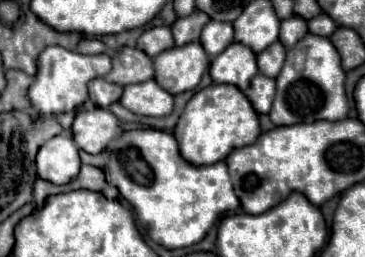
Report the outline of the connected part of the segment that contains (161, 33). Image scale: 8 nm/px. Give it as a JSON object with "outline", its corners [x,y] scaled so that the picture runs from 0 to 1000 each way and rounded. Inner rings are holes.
{"outline":[[[466,105],[400,113],[378,152],[378,191],[389,191],[411,222],[422,222],[455,191],[471,191],[471,183],[477,183],[477,152],[471,152]]]}

